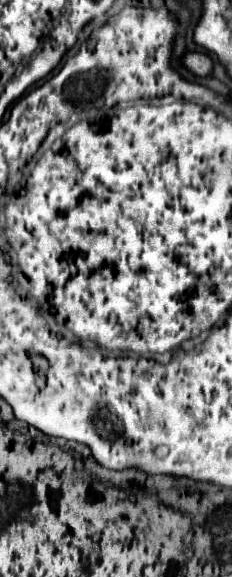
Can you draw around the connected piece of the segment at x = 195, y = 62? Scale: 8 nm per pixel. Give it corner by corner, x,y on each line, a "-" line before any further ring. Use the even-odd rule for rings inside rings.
186,53
180,63
192,73
192,75
198,75
198,77
206,77
210,71
212,71
212,61
208,55
204,53

